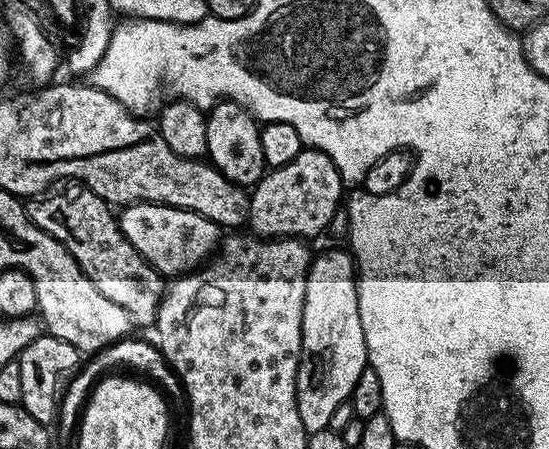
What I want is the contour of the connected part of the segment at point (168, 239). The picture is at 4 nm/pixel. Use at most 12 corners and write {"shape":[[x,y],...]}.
{"shape":[[160,202],[119,211],[126,240],[162,276],[217,253],[221,227]]}

